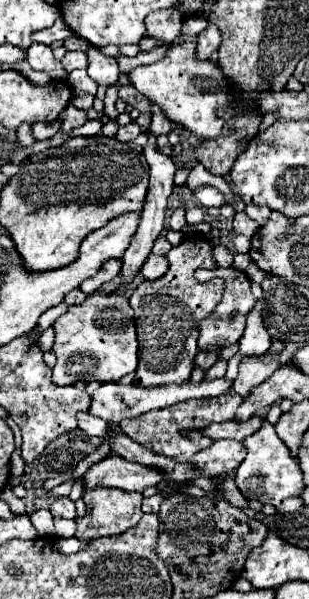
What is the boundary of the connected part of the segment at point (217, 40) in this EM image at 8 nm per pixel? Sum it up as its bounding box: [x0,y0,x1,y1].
[196,25,222,61]

